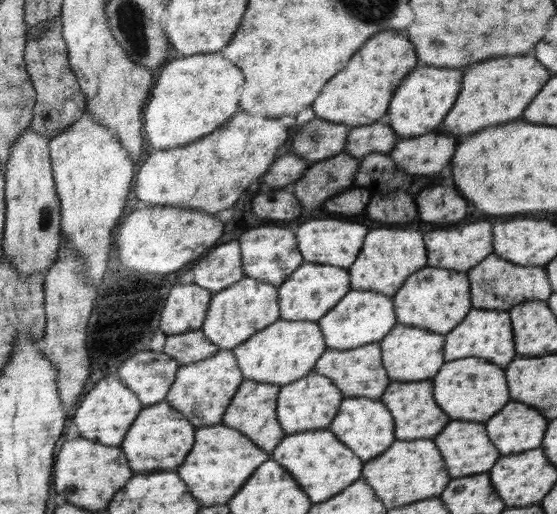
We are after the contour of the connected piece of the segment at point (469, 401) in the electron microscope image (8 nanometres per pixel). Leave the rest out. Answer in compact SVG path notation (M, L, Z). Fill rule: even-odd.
M463 358L449 362L443 366L443 372L435 376L435 398L439 400L439 406L455 420L487 422L511 400L505 374L505 368L481 358Z

